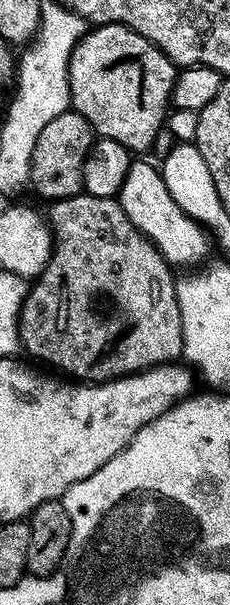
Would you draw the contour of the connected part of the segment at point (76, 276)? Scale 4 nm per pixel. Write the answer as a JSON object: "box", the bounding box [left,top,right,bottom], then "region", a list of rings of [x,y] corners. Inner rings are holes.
{"box":[17,191,185,383],"region":[[[82,191],[76,197],[64,197],[61,201],[52,202],[48,208],[47,220],[53,230],[53,254],[49,256],[49,262],[45,264],[40,277],[32,282],[31,288],[26,292],[25,301],[21,304],[21,318],[17,320],[20,348],[26,349],[34,357],[32,358],[34,362],[46,361],[47,364],[62,369],[65,372],[62,374],[85,383],[114,381],[116,377],[126,377],[128,373],[142,373],[143,370],[153,369],[156,365],[176,362],[185,348],[183,323],[177,298],[177,281],[175,276],[173,277],[174,270],[165,256],[137,230],[135,223],[131,223],[131,219],[127,219],[123,207],[114,198],[92,197],[90,193]]]}

